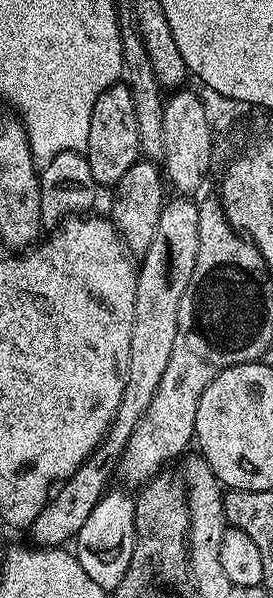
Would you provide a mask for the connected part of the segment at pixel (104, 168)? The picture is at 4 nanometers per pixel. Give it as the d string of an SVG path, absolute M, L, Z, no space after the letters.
M125 82L108 86L100 98L96 98L96 106L92 106L92 126L88 126L88 146L84 155L92 170L92 178L98 186L113 186L140 159L138 147L142 144L142 132L138 129L139 105L134 103L130 88Z

